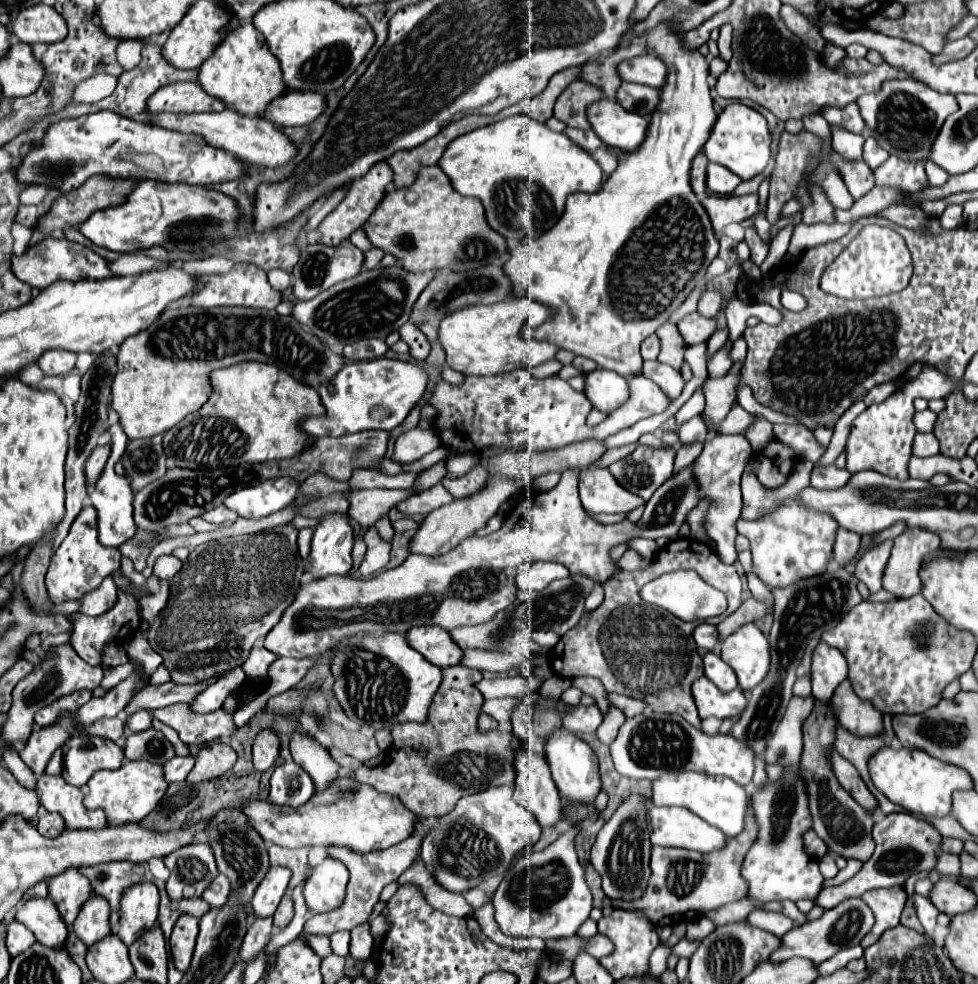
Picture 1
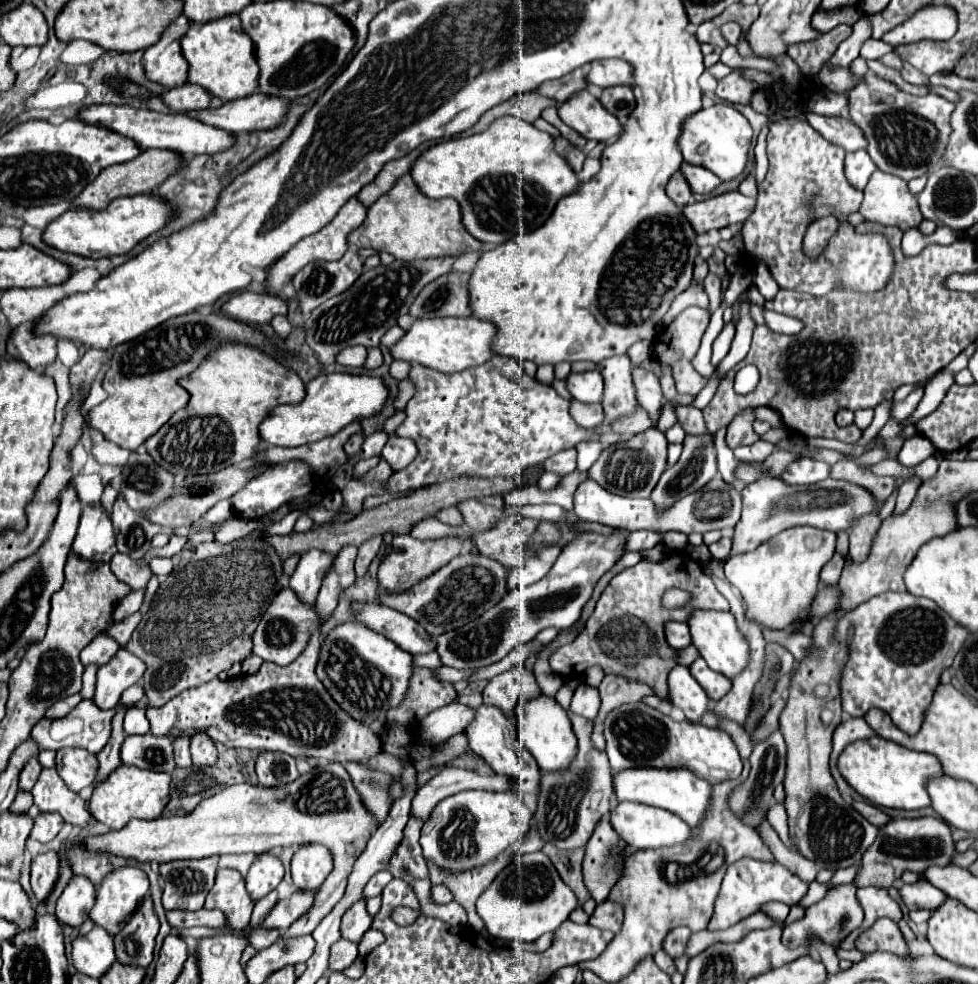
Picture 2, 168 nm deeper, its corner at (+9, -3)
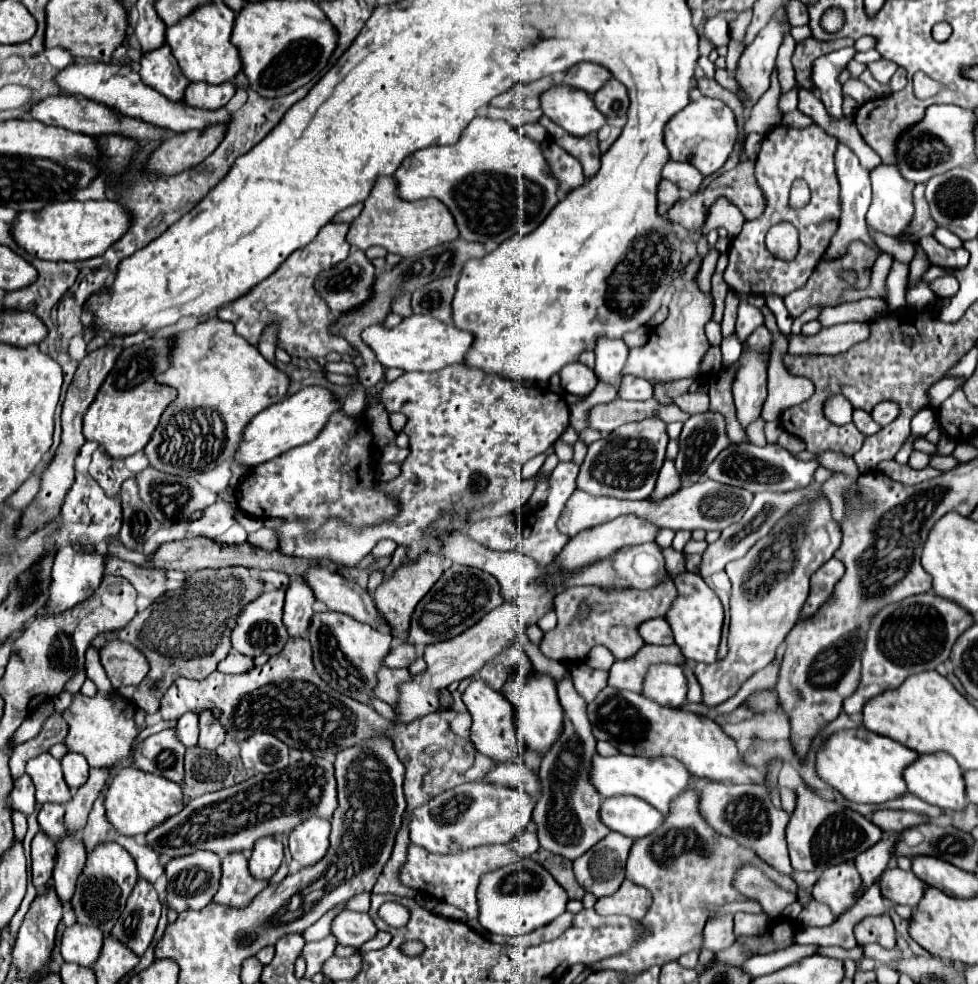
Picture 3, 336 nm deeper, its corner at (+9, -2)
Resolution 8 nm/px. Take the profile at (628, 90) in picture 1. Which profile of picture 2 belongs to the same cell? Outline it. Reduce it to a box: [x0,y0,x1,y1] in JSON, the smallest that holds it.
[601,85,637,121]

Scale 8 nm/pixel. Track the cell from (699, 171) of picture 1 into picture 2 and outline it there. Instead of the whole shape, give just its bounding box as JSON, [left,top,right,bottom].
[667,171,693,207]

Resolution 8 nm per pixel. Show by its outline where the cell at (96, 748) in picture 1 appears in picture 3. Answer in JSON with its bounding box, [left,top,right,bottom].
[61,752,89,792]

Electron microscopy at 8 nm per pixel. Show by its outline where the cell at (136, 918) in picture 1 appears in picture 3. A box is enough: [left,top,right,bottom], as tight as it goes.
[71,842,139,934]

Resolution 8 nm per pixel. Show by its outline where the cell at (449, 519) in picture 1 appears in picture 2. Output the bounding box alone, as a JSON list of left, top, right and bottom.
[379,535,463,593]

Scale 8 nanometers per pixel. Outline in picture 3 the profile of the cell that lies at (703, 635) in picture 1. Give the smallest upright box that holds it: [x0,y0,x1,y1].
[639,618,673,644]

